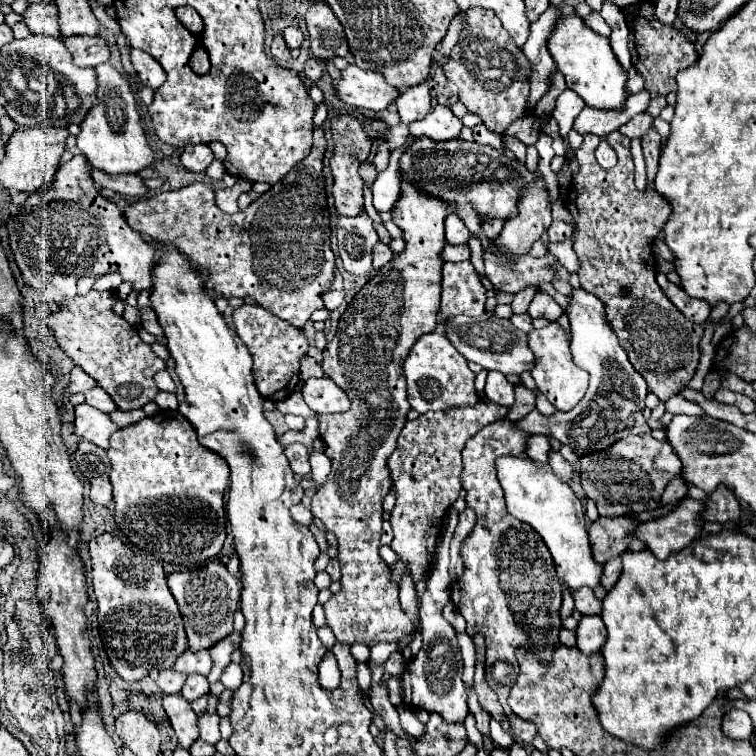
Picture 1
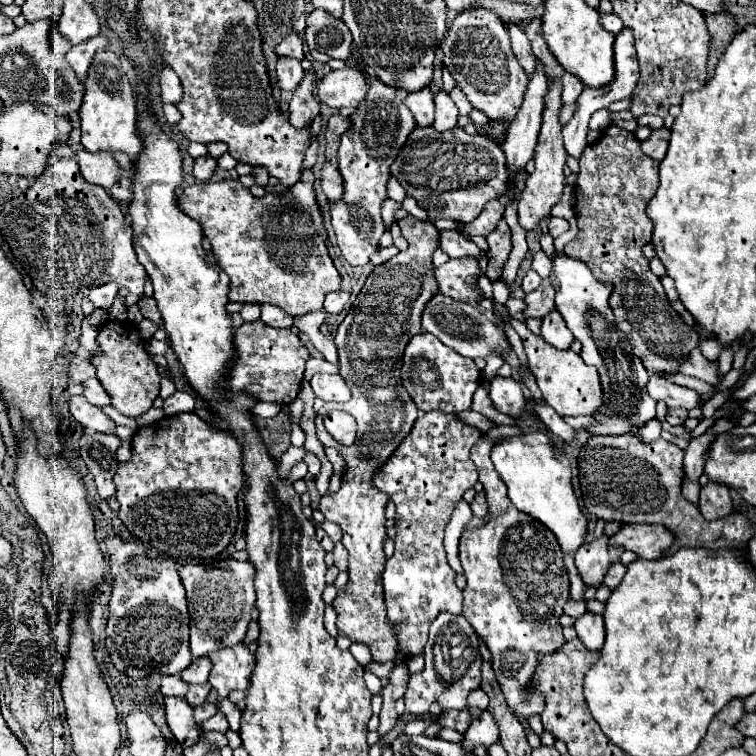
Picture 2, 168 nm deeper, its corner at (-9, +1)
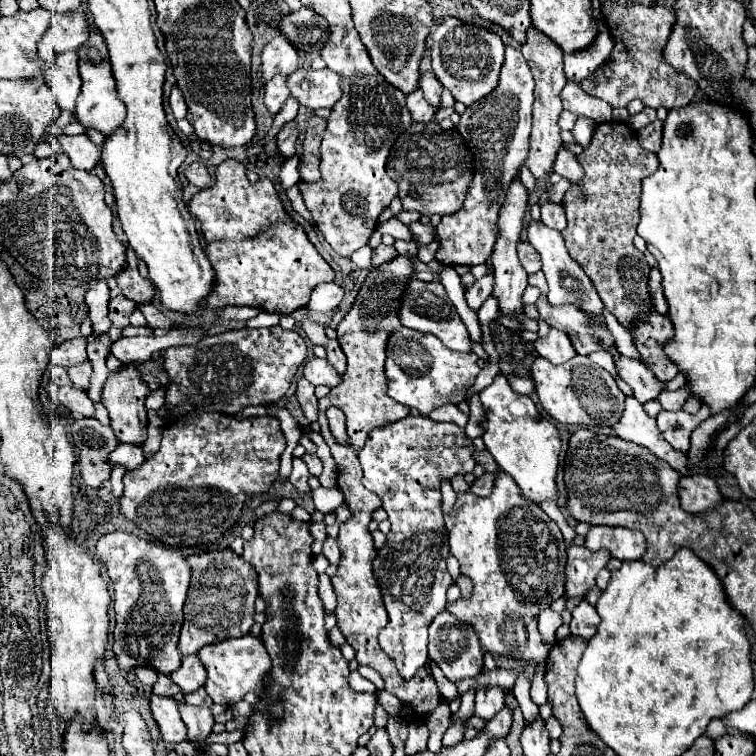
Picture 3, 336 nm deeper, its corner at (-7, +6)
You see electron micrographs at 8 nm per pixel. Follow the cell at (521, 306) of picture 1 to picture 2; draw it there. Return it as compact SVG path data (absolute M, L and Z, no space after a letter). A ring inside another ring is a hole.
M527 270L527 272L525 272L525 278L523 278L523 284L521 284L521 288L523 288L525 292L531 292L531 290L535 290L539 284L541 284L541 278L539 278L539 274L537 274L535 270Z

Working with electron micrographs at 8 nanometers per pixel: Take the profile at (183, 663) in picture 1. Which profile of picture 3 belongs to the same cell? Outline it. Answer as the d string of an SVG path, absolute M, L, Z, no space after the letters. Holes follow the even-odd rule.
M187 655L183 657L181 667L175 673L171 673L171 679L181 687L183 693L193 693L195 689L205 685L207 671L203 669L203 663L197 655Z

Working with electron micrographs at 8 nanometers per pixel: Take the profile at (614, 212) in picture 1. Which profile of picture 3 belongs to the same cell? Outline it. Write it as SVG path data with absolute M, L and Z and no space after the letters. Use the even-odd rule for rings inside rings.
M607 121L599 125L591 145L579 155L585 177L579 191L567 191L563 209L569 225L563 230L565 245L593 281L607 311L627 329L631 317L639 317L643 309L653 309L651 293L647 293L647 273L651 271L645 255L633 247L639 223L641 179L651 175L659 161L655 153L641 149L637 135L627 123Z

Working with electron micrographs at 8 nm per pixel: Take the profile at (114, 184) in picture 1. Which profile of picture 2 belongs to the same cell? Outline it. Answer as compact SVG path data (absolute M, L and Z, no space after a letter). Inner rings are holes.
M79 148L79 150L75 150L75 156L77 156L79 168L81 168L81 176L87 182L99 184L103 188L109 188L111 184L117 182L121 166L109 152L87 152L87 150Z

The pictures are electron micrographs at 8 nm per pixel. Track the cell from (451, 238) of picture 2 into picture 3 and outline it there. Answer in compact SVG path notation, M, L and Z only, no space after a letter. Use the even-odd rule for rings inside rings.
M421 221L411 223L409 229L413 231L415 241L419 241L419 245L427 245L427 243L433 243L433 241L439 239L439 237L437 237L437 229L435 229L435 227L427 227L427 225L423 225Z

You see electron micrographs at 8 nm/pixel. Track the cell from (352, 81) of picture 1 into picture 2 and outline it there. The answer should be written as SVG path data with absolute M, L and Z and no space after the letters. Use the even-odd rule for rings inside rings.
M333 70L327 72L317 84L317 98L331 108L357 106L365 98L369 84L365 82L361 70Z

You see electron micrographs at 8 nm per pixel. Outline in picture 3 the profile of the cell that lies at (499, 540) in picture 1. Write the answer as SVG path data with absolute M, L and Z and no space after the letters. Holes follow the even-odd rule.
M487 449L475 451L473 457L487 473L495 473L497 479L489 499L475 497L469 491L457 495L453 511L445 517L451 553L457 557L461 573L473 581L471 597L449 603L447 611L459 617L459 621L471 623L481 647L491 655L539 665L547 659L551 647L541 637L537 617L565 593L567 547L555 521L539 505L521 499L515 481L495 467Z

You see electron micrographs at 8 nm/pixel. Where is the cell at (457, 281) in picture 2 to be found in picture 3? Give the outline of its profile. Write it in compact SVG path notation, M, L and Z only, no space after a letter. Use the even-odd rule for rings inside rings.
M507 47L505 49L505 63L501 67L501 77L499 77L499 87L483 97L483 101L477 101L475 105L469 105L465 113L461 113L461 121L457 125L457 131L463 135L467 141L469 149L473 151L473 165L475 165L475 179L467 191L467 199L463 203L463 209L459 209L453 215L445 215L441 223L437 225L439 233L439 251L437 251L437 261L443 265L479 265L489 259L493 252L493 247L497 239L497 220L501 203L505 199L505 193L509 189L511 179L519 173L523 167L523 161L529 151L529 133L531 133L531 107L533 107L533 77L531 69L521 55L517 47Z

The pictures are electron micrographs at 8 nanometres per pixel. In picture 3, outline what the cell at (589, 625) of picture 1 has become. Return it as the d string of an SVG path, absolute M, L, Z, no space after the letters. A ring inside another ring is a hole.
M585 599L573 609L573 621L571 621L571 635L591 639L597 633L599 627L599 615L591 603Z

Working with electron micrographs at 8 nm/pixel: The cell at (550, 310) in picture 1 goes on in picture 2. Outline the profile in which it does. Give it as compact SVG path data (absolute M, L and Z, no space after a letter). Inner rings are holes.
M555 310L543 318L541 338L557 350L567 350L571 346L571 342L575 340L573 334L569 332L569 328L565 326L565 322L561 322L561 314L557 314Z

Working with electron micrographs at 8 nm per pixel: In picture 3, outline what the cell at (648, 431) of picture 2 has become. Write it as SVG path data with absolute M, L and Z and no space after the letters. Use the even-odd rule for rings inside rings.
M629 397L629 403L625 405L625 411L623 411L621 419L613 425L613 431L615 431L617 437L627 439L627 441L633 441L633 443L639 443L639 445L647 447L659 459L671 463L681 473L681 477L691 475L685 453L673 449L663 439L661 431L657 429L655 419L649 417L643 411L643 405L639 401L635 401L635 397Z

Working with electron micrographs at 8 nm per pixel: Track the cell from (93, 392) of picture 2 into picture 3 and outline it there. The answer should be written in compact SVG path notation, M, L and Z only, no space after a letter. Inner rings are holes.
M81 363L81 365L69 367L67 373L69 373L71 383L73 383L77 389L87 391L87 387L89 387L89 377L91 377L91 363Z

